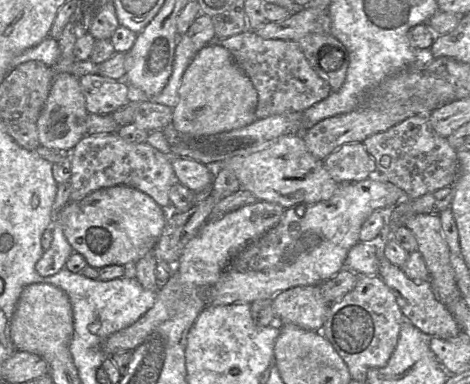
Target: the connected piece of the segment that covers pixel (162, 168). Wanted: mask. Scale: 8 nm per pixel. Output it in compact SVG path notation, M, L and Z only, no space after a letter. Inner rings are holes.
M117 133L87 134L72 149L70 159L72 202L80 201L102 188L127 185L146 193L162 208L171 209L169 190L179 182L172 159L147 142L127 142Z

